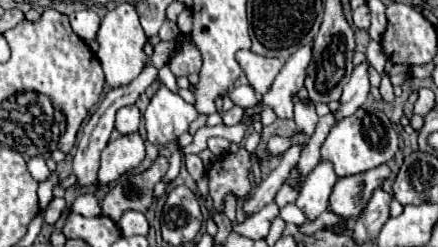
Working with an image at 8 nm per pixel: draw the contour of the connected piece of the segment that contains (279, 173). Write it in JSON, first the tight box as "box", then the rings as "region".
{"box":[243,143,305,215],"region":[[[297,143],[297,145],[289,147],[287,153],[281,157],[279,165],[261,181],[261,185],[259,185],[257,189],[253,189],[253,193],[249,195],[249,199],[247,199],[245,205],[243,205],[243,209],[245,209],[247,215],[251,215],[251,213],[259,211],[261,207],[265,207],[267,203],[273,203],[273,201],[275,201],[277,191],[279,191],[281,185],[287,181],[291,169],[299,163],[303,145],[305,145],[305,143]]]}

